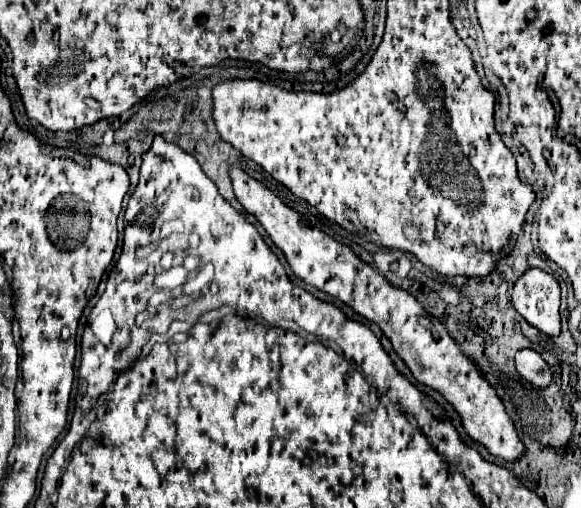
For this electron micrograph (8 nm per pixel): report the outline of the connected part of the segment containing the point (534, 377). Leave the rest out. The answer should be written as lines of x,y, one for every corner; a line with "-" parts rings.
519,350
515,354
515,368
521,378
535,388
547,388
551,384
551,368
541,354
529,354
529,350

